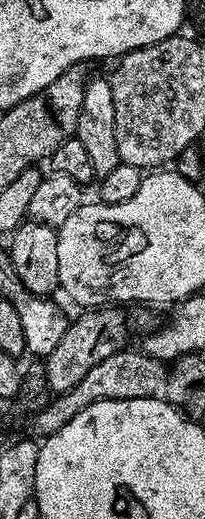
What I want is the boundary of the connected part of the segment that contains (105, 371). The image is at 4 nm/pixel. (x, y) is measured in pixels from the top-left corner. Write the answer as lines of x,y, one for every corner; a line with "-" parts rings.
123,350
112,354
112,358
104,358
104,362
92,366
92,370
88,370
88,374
84,374
84,378
80,378
80,382
76,382
76,386
72,386
72,390
57,393
49,404
42,407
39,412
33,413
35,432
33,435
45,438
56,434
56,430
60,430
60,426
68,426
68,422
72,422
72,418
76,418
76,414
80,414
80,410
84,410
96,402
157,397
166,387
167,365
154,356
149,356
143,350
130,351

